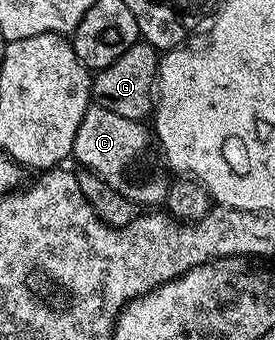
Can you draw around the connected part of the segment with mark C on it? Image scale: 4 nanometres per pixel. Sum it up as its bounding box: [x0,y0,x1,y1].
[73,103,167,207]

